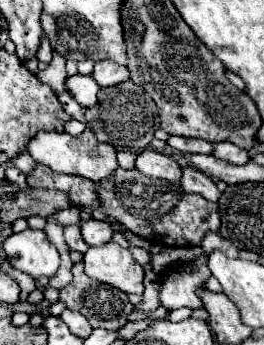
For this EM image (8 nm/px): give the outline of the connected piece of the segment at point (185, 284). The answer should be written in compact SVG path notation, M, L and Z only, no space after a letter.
M204 258L194 260L192 264L174 268L168 272L162 280L160 288L160 300L166 310L176 308L202 308L202 302L196 294L198 288L204 286L204 282L210 278L208 262Z

